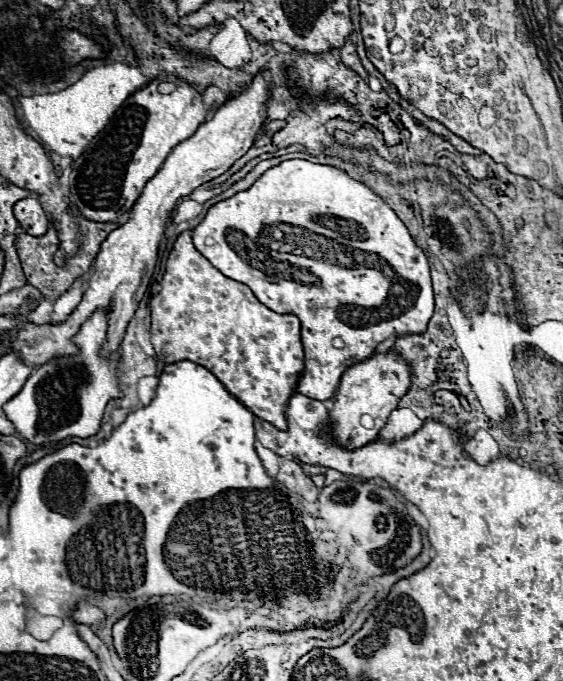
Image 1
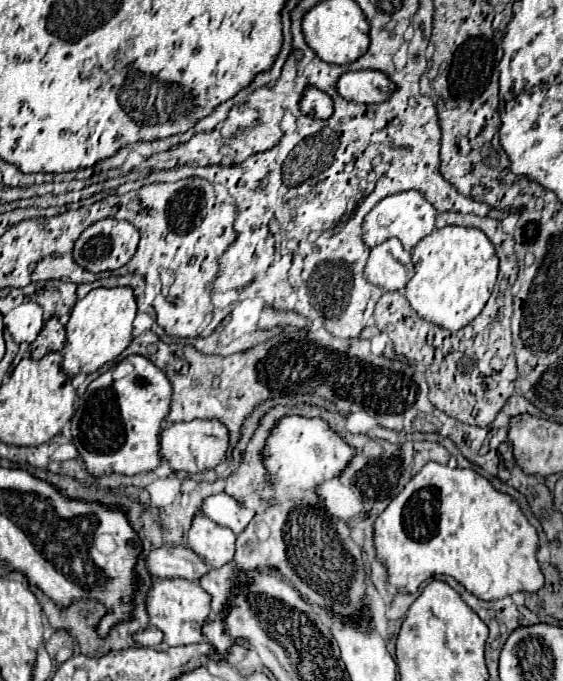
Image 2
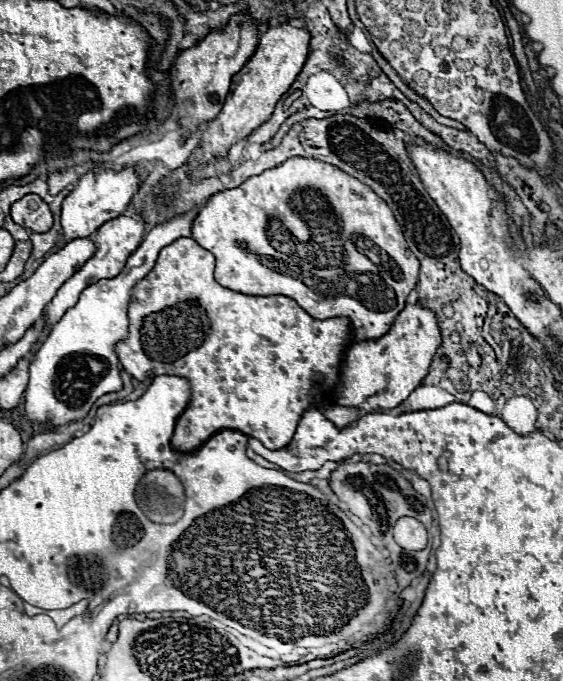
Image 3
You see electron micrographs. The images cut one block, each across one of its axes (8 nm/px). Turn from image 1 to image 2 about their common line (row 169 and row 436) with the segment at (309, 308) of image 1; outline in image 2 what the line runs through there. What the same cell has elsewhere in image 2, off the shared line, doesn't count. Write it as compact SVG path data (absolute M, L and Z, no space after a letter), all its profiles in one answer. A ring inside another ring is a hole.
M302 416L282 418L280 424L270 432L264 450L264 464L270 482L274 482L276 494L270 500L270 508L264 514L256 514L246 526L246 530L236 538L236 556L234 556L236 566L242 570L254 570L258 566L278 568L308 602L318 606L330 606L334 614L340 614L344 618L348 616L354 618L364 606L366 566L362 560L360 546L354 544L354 540L350 538L348 524L344 520L330 518L318 506L314 486L328 478L338 476L346 466L346 462L352 458L352 454L354 450L338 434L334 434L322 420L302 418Z

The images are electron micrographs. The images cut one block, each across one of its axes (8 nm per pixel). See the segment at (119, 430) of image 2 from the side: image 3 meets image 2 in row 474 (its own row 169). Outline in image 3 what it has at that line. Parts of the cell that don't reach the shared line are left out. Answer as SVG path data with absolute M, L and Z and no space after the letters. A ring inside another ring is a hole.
M96 168L92 172L88 172L86 176L82 176L76 184L76 188L64 198L62 202L62 230L64 230L64 238L60 238L56 242L58 248L62 248L62 244L66 240L74 240L74 238L88 238L94 230L98 230L102 224L106 224L106 220L112 220L114 216L120 216L132 194L138 188L138 174L132 168L120 170L120 172L108 172L102 168Z

